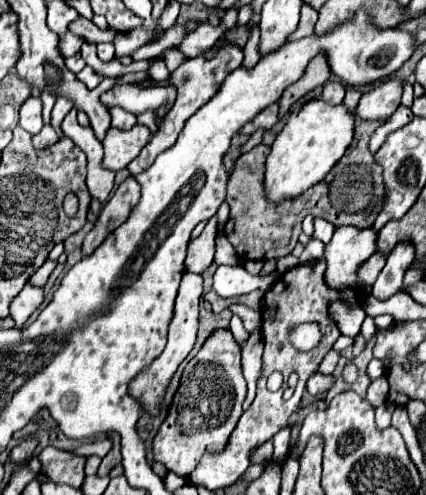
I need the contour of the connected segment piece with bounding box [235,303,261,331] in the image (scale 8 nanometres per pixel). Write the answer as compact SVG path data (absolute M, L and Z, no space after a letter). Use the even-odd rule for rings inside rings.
M235 305L235 313L243 319L243 325L245 325L245 329L247 331L253 331L257 325L261 325L261 313L259 311L253 311L253 309L249 309L249 307L245 307L245 305Z

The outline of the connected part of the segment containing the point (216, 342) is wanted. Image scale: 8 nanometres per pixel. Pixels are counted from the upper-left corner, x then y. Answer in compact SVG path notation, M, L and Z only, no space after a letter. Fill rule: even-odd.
M215 329L199 353L185 365L179 389L171 401L165 421L153 437L153 457L175 475L187 477L205 453L225 451L231 431L239 421L247 383L241 369L241 347L227 329Z

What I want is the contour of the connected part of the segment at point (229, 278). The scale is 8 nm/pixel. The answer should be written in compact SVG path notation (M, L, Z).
M219 265L213 275L213 289L221 297L239 297L245 293L251 293L255 289L261 289L266 293L277 279L277 271L274 270L264 277L249 275L243 267L229 267Z

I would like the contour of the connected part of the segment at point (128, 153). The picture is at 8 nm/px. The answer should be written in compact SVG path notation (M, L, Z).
M135 125L129 131L111 127L103 139L103 149L105 149L103 167L111 171L119 171L127 167L147 145L149 137L151 137L151 131L143 125Z

